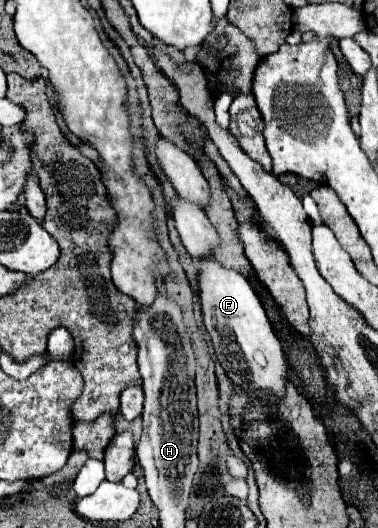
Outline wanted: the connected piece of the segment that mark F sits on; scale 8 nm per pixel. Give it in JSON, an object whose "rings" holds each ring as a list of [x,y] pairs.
{"rings":[[[211,256],[201,258],[197,262],[199,262],[197,284],[203,324],[211,336],[215,356],[225,368],[229,380],[247,392],[267,390],[277,396],[283,396],[287,380],[285,354],[279,338],[275,336],[269,324],[265,308],[257,298],[255,290],[251,288],[249,280],[241,272],[219,264]]]}

